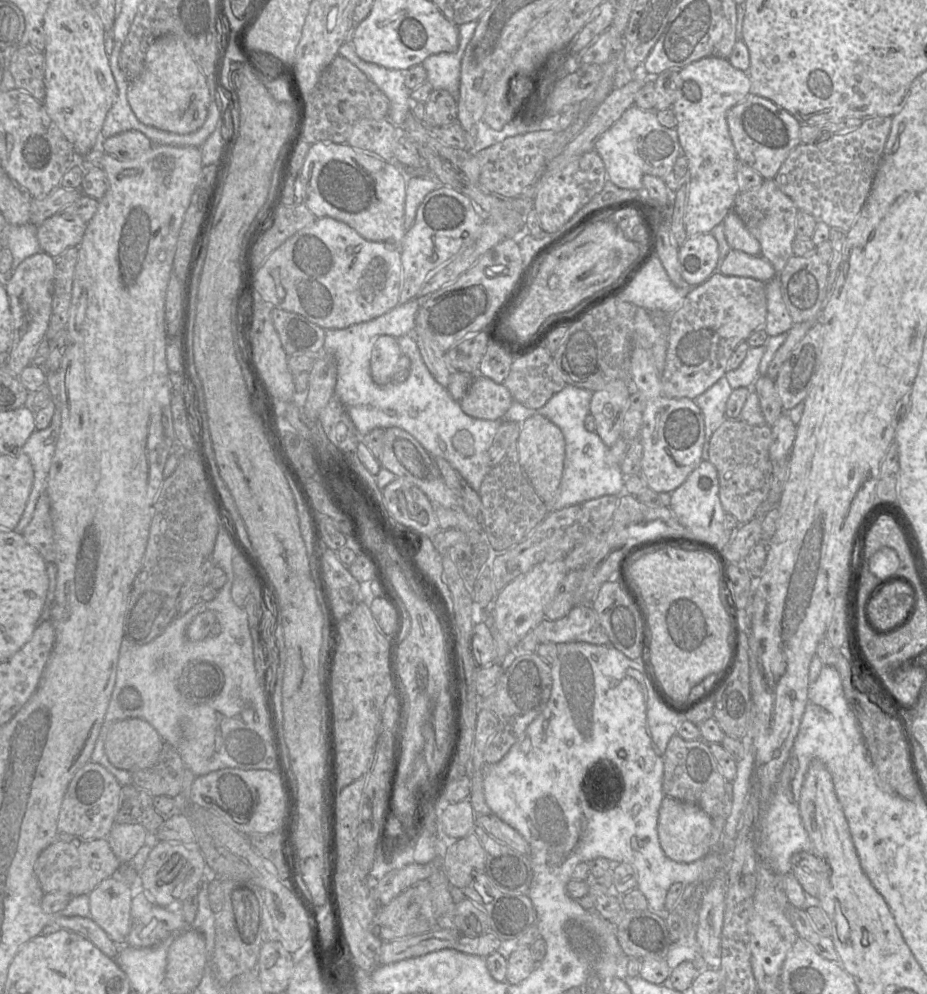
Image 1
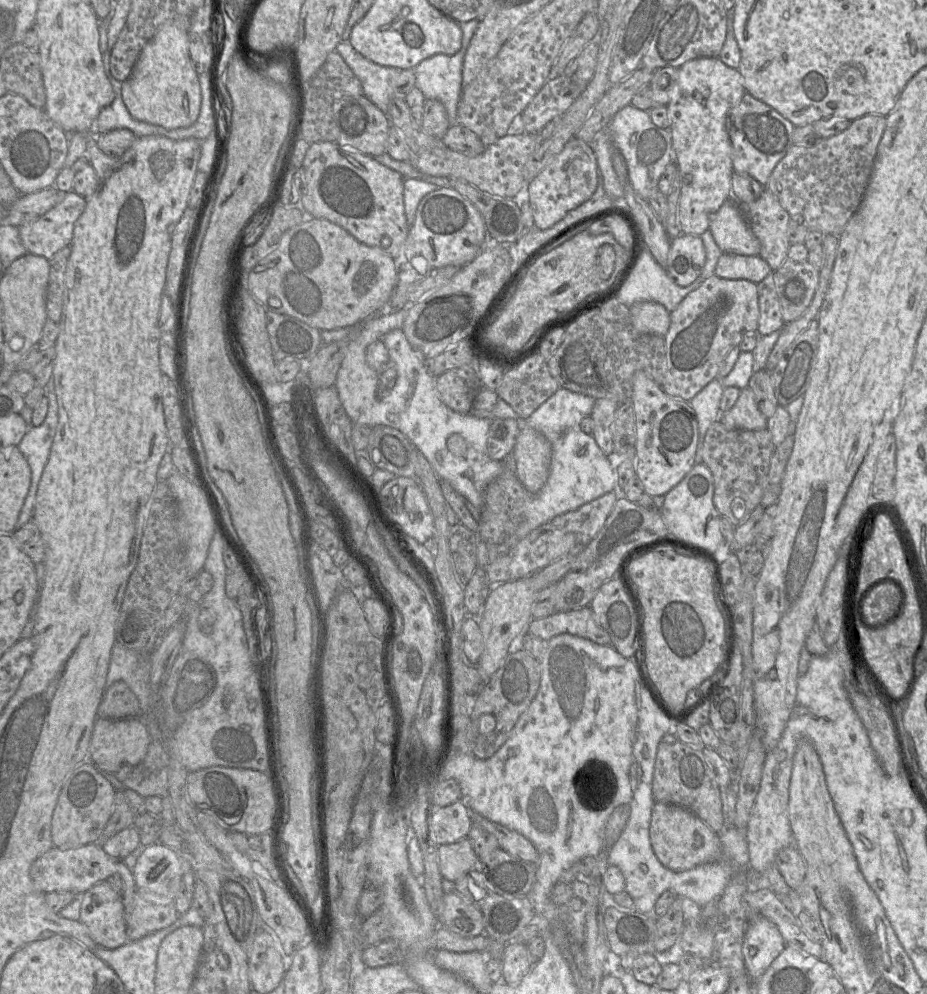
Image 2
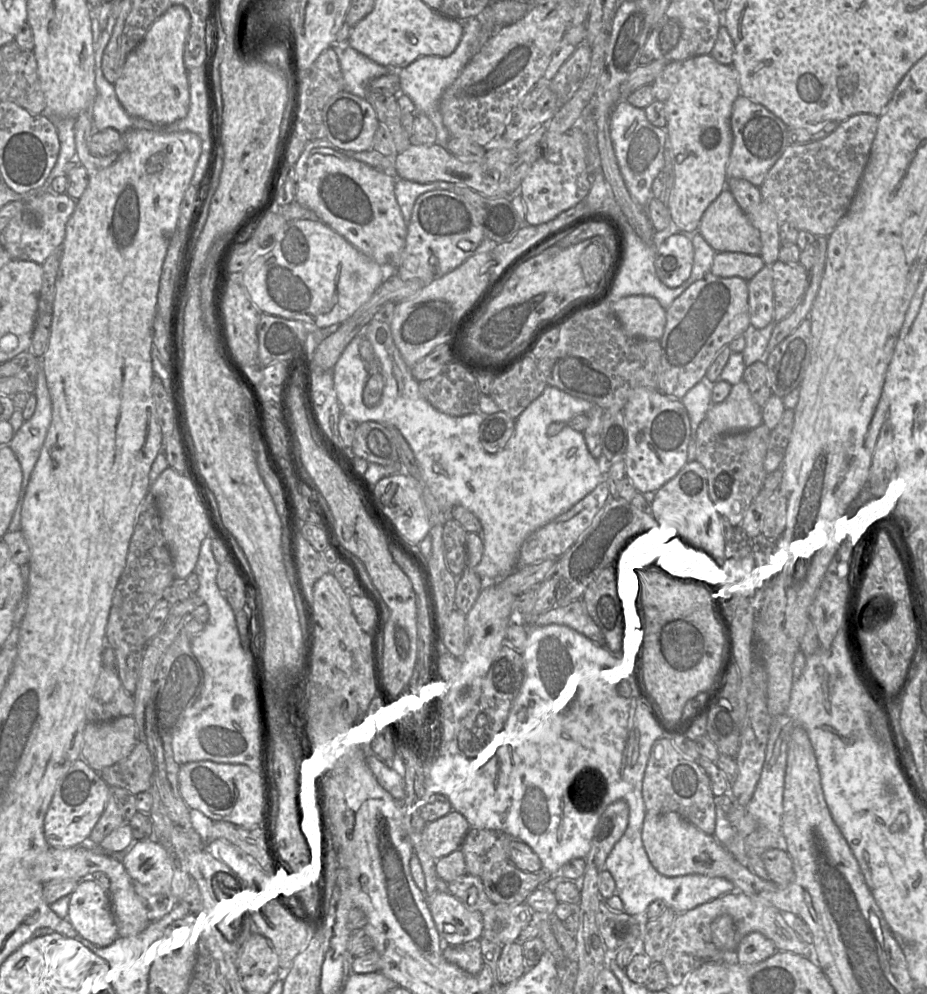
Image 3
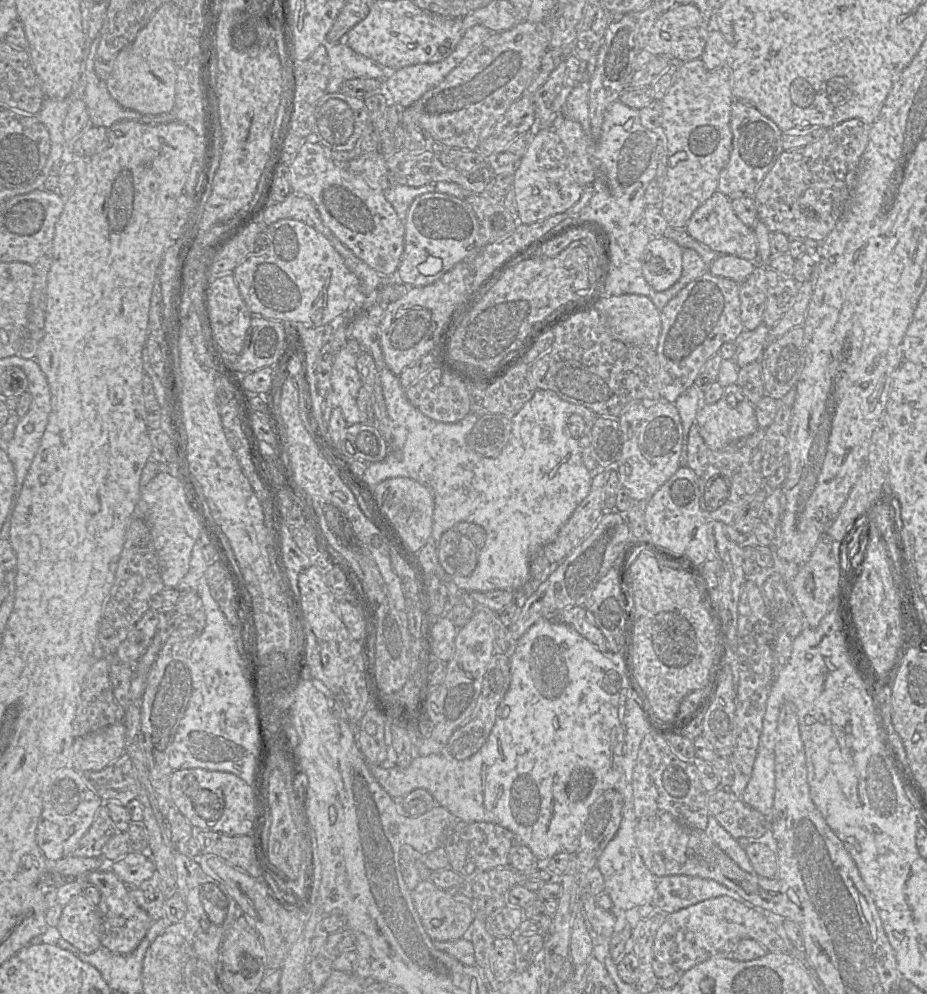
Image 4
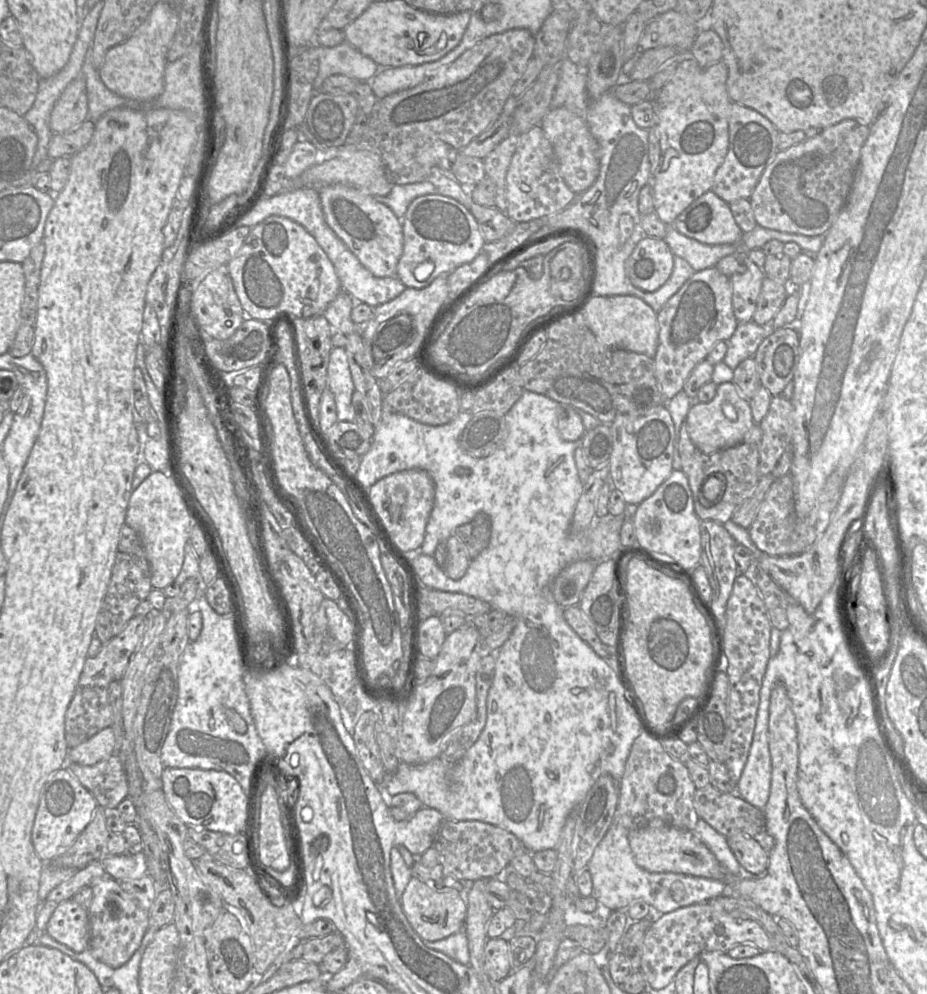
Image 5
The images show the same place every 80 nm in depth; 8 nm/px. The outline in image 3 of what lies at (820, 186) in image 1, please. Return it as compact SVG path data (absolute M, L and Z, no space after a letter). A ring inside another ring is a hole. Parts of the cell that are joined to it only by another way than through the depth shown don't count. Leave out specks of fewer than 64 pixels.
M857 114L841 122L825 138L802 145L789 145L785 149L759 187L763 200L772 206L780 222L789 222L799 231L808 231L815 236L828 237L834 231L858 192L876 137L878 122L875 115Z

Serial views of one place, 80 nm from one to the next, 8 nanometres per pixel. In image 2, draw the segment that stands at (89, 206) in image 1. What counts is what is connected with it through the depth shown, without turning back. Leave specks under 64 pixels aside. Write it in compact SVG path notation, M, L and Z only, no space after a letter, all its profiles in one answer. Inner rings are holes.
M74 191L66 192L62 201L45 214L21 224L19 237L27 254L34 254L50 259L57 251L69 246L72 238L74 225L86 207L86 198Z

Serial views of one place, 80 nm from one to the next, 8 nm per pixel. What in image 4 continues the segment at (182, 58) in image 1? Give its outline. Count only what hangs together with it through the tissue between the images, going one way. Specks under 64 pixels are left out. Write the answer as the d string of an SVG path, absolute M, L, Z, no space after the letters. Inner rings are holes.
M165 3L135 40L119 52L106 86L120 105L144 116L157 116L173 109L177 82L175 53L183 32L183 10L174 3Z

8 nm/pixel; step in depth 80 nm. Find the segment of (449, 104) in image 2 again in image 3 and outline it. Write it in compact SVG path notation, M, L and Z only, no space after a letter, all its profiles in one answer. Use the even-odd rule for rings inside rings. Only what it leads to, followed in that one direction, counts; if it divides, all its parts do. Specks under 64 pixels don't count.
M469 18L463 22L463 34L461 40L448 57L423 56L416 59L410 65L397 70L400 79L401 93L407 95L414 103L417 113L425 114L436 128L436 144L446 148L450 138L448 130L443 124L439 103L444 91L454 83L466 64L473 56L473 44L480 35L483 21L480 18Z

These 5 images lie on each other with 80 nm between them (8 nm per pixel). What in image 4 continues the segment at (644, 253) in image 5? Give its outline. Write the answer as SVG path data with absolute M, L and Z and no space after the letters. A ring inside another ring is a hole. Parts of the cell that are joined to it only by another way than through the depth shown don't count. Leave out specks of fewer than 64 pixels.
M667 236L652 237L642 257L645 280L658 292L674 285L682 273L683 249Z

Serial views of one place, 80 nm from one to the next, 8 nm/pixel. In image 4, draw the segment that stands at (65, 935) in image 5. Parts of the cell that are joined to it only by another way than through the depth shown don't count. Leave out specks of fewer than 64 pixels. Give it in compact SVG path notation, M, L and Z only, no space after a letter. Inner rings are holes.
M82 893L63 907L58 925L61 937L85 954L102 947L101 915L98 906Z

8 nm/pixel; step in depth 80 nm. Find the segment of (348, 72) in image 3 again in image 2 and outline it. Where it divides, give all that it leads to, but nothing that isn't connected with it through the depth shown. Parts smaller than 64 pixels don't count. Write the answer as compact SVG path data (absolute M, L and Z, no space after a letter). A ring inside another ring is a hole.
M341 40L335 51L342 56L360 80L363 95L386 115L388 104L394 98L394 90L390 85L390 79L397 71L403 69L381 66L366 59L352 47L350 42Z

